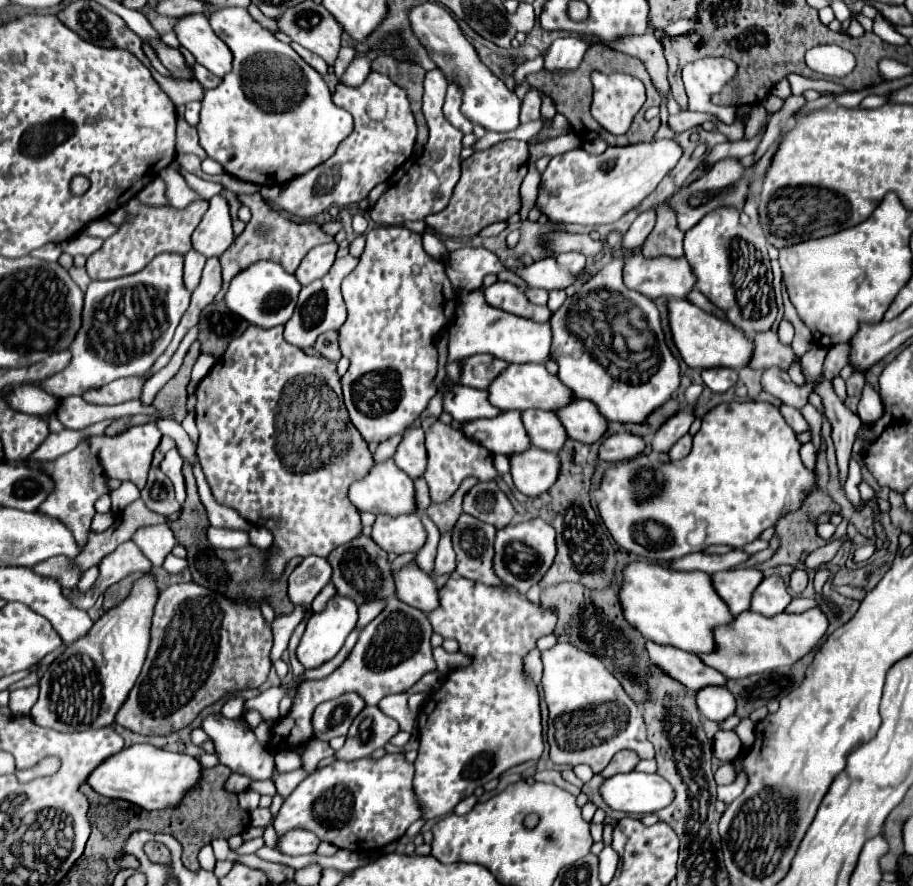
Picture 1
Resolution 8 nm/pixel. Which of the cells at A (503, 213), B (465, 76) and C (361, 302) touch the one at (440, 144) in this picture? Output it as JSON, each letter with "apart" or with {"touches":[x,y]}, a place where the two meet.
{"A":{"touches":[452,193]},"B":{"touches":[443,73]},"C":{"touches":[391,225]}}

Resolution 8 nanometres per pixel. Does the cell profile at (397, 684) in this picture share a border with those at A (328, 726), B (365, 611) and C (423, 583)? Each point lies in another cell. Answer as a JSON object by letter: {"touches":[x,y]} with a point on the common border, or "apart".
{"A":{"touches":[330,700]},"B":{"touches":[374,617]},"C":{"touches":[410,605]}}

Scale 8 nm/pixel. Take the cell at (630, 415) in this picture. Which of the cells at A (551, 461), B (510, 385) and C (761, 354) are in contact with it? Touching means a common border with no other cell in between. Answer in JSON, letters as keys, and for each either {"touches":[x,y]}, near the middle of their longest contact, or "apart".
{"A":"apart","B":{"touches":[565,385]},"C":"apart"}

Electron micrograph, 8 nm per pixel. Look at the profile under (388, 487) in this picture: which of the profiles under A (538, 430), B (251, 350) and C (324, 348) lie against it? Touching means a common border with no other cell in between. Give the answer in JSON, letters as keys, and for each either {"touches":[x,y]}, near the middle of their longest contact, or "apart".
{"A":"apart","B":{"touches":[352,483]},"C":"apart"}

